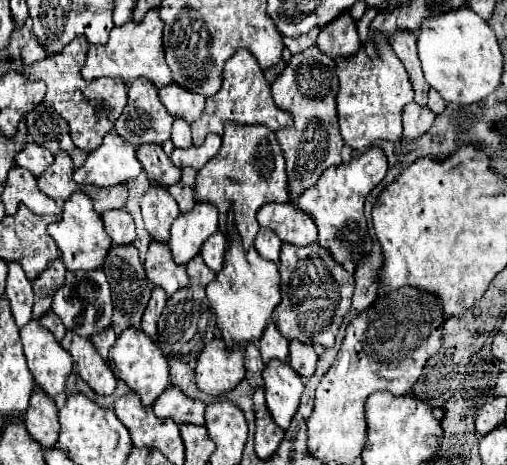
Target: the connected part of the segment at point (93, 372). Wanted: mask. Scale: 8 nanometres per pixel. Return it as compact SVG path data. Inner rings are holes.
M68 331L62 341L62 347L72 355L72 359L76 363L76 373L90 385L90 389L96 395L114 393L116 377L114 377L110 365L106 365L102 361L102 357L98 355L98 351L90 343L90 339L84 339L84 337L76 335L74 331Z

